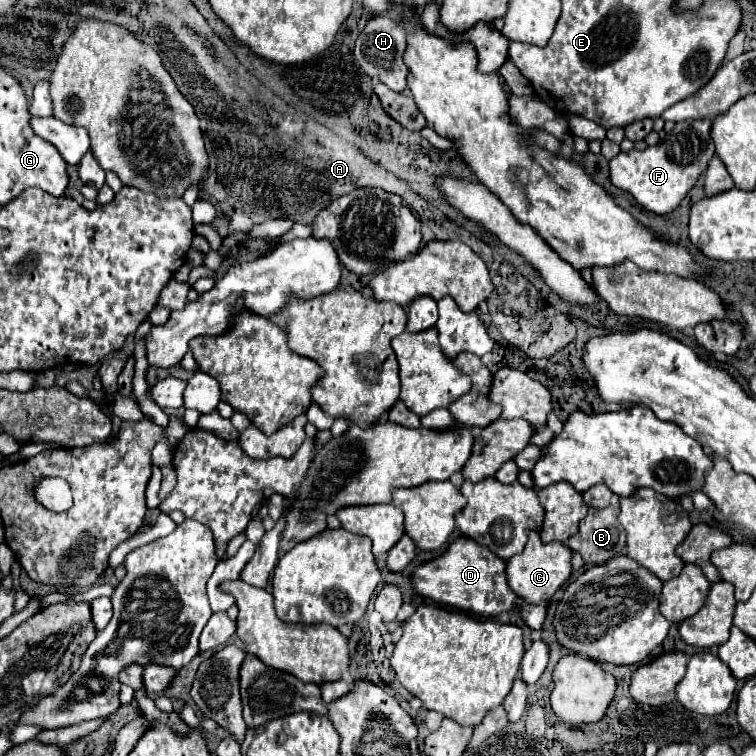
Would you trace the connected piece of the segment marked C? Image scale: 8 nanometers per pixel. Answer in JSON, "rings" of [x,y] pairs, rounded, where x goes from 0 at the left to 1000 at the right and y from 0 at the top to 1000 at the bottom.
{"rings":[[[698,705],[698,718],[693,724],[693,729],[688,734],[680,734],[675,742],[669,742],[669,763],[672,763],[672,774],[677,776],[677,782],[690,790],[693,795],[698,798],[722,798],[757,761],[757,747],[754,747],[754,739],[757,739],[757,729],[746,721],[746,718],[725,718],[720,721],[714,716],[714,708],[712,705]]]}

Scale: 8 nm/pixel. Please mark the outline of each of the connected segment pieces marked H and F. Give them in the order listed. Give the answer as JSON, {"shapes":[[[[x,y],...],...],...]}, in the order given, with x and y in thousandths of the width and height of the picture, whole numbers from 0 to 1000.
{"shapes":[[[[513,20],[489,25],[484,30],[484,36],[479,38],[479,44],[471,52],[471,62],[468,62],[468,75],[474,81],[474,86],[479,89],[479,94],[487,102],[497,102],[503,104],[513,118],[534,123],[537,120],[537,99],[540,91],[534,86],[534,65],[537,65],[537,41],[529,30],[519,28]]],[[[902,160],[894,163],[889,176],[878,181],[865,194],[854,194],[852,200],[836,197],[831,202],[820,202],[807,213],[807,239],[823,253],[831,253],[852,276],[884,284],[889,282],[910,253],[921,245],[926,231],[934,226],[937,213],[944,208],[944,189],[939,181],[942,163],[931,160]]]]}

